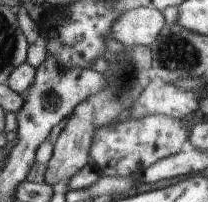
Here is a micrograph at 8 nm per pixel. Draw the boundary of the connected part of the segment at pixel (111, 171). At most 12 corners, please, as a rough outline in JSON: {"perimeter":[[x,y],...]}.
{"perimeter":[[125,117],[98,129],[90,162],[100,178],[137,180],[176,154],[180,118]]}

